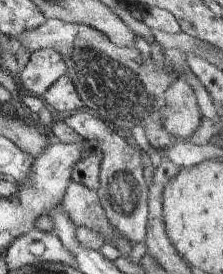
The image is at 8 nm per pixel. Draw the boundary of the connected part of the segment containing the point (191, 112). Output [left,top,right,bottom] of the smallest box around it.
[163,77,202,139]

